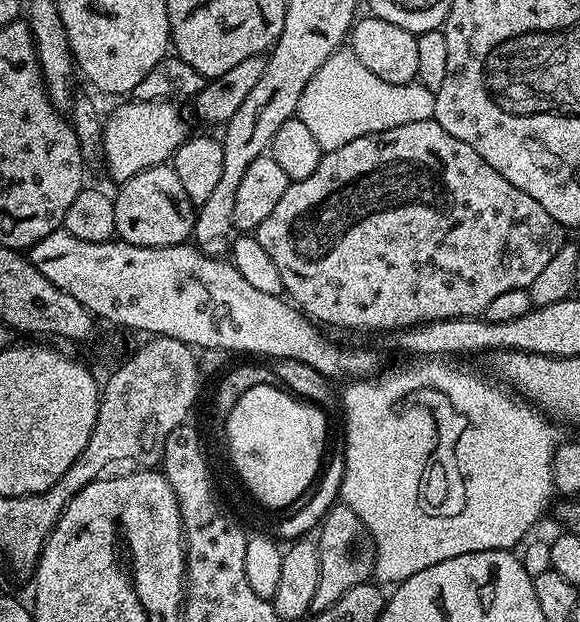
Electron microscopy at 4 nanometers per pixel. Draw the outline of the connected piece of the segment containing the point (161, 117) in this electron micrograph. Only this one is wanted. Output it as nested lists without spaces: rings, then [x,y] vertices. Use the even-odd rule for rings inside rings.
[[[168,99],[125,102],[129,103],[115,108],[109,119],[107,115],[101,129],[99,151],[101,155],[105,154],[105,167],[117,185],[147,169],[168,164],[191,131],[176,102]]]

